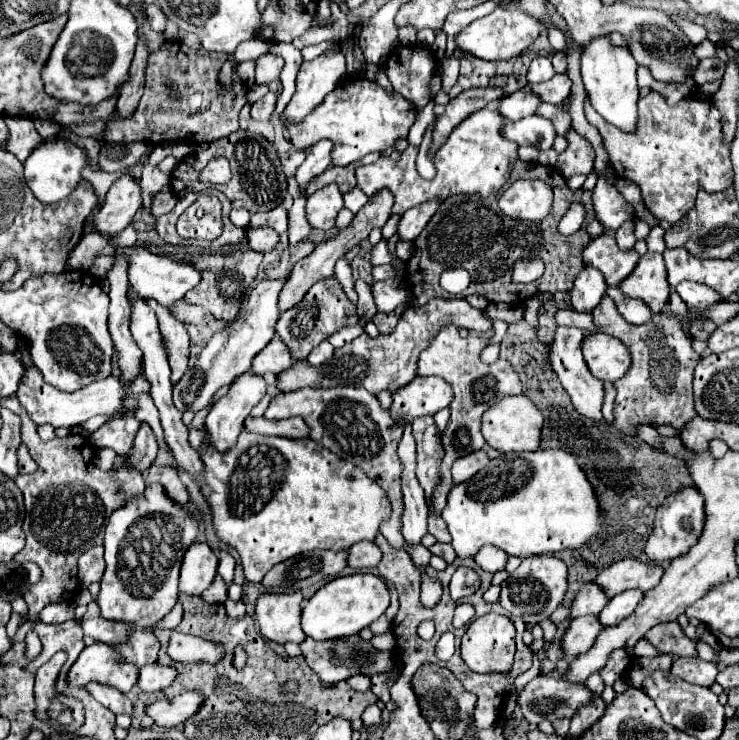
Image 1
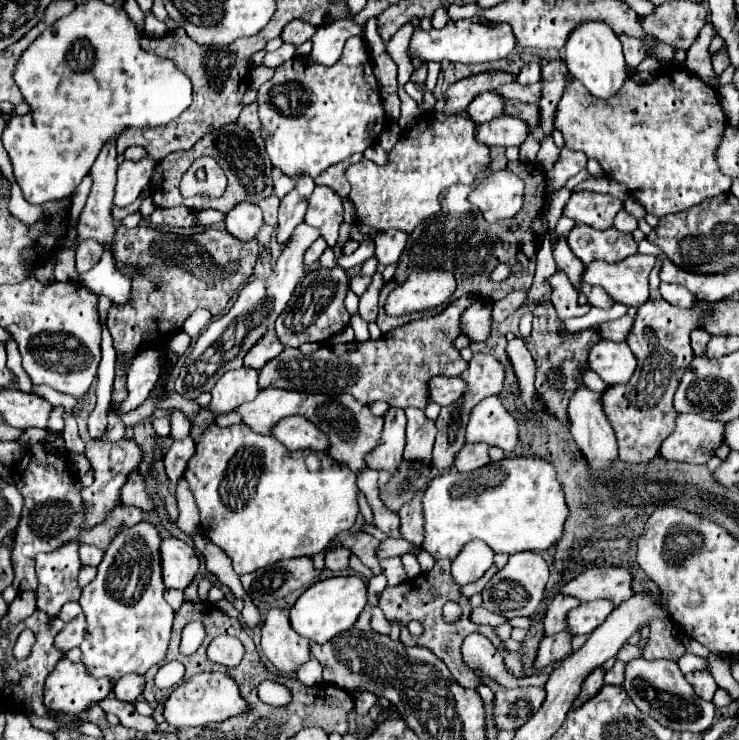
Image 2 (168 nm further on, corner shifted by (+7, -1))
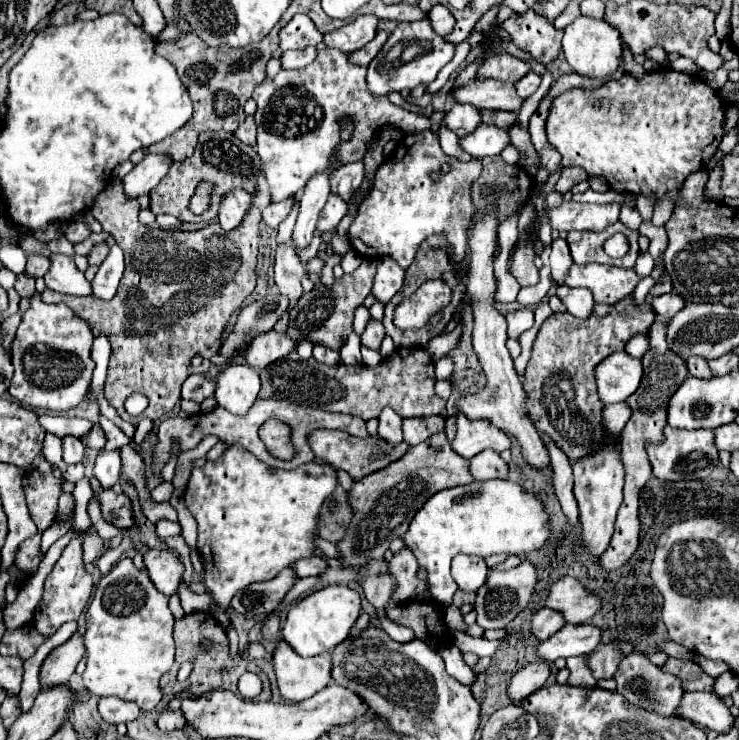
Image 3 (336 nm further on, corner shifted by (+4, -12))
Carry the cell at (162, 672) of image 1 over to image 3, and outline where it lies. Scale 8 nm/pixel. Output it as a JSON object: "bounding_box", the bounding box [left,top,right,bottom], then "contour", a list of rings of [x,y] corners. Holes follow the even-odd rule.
{"bounding_box":[98,696,140,724],"contour":[[[116,696],[100,698],[98,710],[100,710],[100,716],[102,716],[108,724],[130,722],[130,720],[138,718],[138,712],[140,712],[140,708],[136,708],[134,702],[122,700],[122,698],[116,698]]]}

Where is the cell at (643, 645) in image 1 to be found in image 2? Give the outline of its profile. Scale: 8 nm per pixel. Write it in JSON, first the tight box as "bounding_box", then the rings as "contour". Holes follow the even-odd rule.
{"bounding_box":[679,655,709,673],"contour":[[[683,655],[679,661],[679,667],[683,673],[689,673],[689,671],[709,671],[709,661],[707,659],[701,659],[701,657],[695,657],[695,655]]]}

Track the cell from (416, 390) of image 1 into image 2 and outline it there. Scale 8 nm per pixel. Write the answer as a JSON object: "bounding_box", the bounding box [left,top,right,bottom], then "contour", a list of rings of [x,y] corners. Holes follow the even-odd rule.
{"bounding_box":[429,377,461,405],"contour":[[[433,377],[429,383],[429,397],[431,397],[431,403],[451,405],[461,397],[461,379],[445,381],[445,377]]]}

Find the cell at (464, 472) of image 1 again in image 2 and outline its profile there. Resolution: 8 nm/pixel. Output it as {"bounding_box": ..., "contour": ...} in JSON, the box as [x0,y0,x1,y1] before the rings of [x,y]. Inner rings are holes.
{"bounding_box":[455,443,489,471],"contour":[[[467,443],[459,455],[455,457],[455,469],[457,471],[473,471],[483,465],[487,465],[489,459],[489,445],[485,443]]]}

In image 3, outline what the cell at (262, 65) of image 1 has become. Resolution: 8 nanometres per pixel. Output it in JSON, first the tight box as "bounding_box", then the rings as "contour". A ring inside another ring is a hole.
{"bounding_box":[282,46,316,70],"contour":[[[308,46],[306,50],[296,50],[296,52],[284,52],[282,54],[282,68],[292,70],[292,68],[304,68],[316,58],[316,48]]]}

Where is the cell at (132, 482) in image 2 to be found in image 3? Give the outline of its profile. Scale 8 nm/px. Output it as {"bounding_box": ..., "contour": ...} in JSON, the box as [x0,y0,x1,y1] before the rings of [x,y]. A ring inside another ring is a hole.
{"bounding_box":[98,490,134,528],"contour":[[[102,490],[98,494],[98,500],[102,504],[102,514],[104,514],[106,522],[110,522],[118,528],[132,528],[134,526],[132,502],[124,492]]]}

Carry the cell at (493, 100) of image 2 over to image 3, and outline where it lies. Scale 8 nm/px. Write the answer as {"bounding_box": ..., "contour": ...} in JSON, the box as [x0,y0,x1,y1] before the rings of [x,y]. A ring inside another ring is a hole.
{"bounding_box":[446,104,482,136],"contour":[[[452,104],[446,112],[446,124],[458,136],[472,134],[482,124],[482,110],[474,108],[472,104]]]}

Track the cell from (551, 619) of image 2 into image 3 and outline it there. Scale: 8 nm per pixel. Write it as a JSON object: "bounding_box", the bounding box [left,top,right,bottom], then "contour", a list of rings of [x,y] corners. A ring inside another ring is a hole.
{"bounding_box":[532,608,566,640],"contour":[[[542,608],[534,614],[532,618],[532,632],[536,638],[540,640],[548,640],[552,638],[562,626],[566,624],[564,616],[556,610],[550,610],[550,608]]]}

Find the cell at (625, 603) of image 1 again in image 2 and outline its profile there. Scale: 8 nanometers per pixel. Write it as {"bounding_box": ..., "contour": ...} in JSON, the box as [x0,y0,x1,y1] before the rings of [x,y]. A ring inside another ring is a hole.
{"bounding_box":[567,599,613,635],"contour":[[[605,599],[593,603],[581,603],[573,611],[567,613],[567,631],[569,635],[587,635],[597,629],[607,615],[613,611],[613,605]]]}

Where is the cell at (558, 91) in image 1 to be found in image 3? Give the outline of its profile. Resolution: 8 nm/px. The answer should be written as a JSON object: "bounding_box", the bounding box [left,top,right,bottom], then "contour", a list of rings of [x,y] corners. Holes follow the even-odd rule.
{"bounding_box":[452,80,524,112],"contour":[[[472,80],[468,86],[452,92],[452,98],[462,104],[472,104],[476,108],[490,110],[510,110],[518,112],[524,98],[518,96],[514,84],[502,84],[496,80]]]}

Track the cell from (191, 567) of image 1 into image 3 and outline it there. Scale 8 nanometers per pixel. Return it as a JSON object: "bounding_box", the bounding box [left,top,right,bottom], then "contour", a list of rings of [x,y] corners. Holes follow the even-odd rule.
{"bounding_box":[144,548,184,596],"contour":[[[152,548],[144,554],[144,566],[148,568],[156,588],[166,594],[172,596],[176,594],[178,586],[184,582],[184,564],[180,562],[180,558],[168,550],[168,548]]]}

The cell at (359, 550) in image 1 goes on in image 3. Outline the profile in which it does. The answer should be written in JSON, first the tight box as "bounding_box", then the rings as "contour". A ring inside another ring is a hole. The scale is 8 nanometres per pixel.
{"bounding_box":[294,556,328,578],"contour":[[[312,556],[308,560],[298,560],[294,564],[294,568],[296,568],[296,574],[300,578],[304,578],[304,576],[320,576],[328,568],[328,562],[324,558],[320,558],[320,556]]]}

